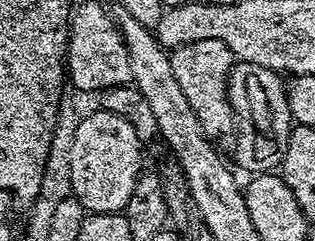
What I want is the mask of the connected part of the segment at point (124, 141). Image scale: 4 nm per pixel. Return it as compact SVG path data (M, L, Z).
M94 110L94 114L86 118L84 115L78 121L75 131L71 151L71 194L85 212L115 214L124 211L127 200L131 200L131 188L135 188L135 180L143 169L143 144L126 118L109 110Z

